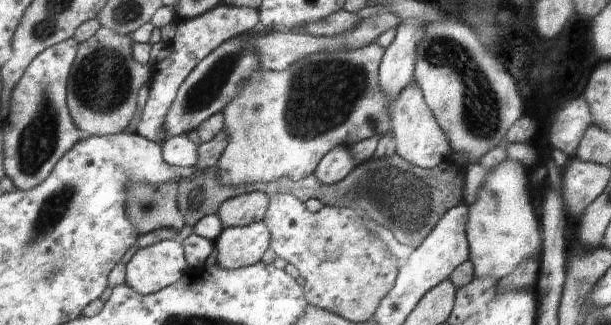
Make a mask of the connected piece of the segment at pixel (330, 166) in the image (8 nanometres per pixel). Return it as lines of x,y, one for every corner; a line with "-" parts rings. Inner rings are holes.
335,147
323,157
315,172
315,177
319,179
319,183
324,183
325,185
339,183
354,171
356,163
353,155
351,155
351,147

